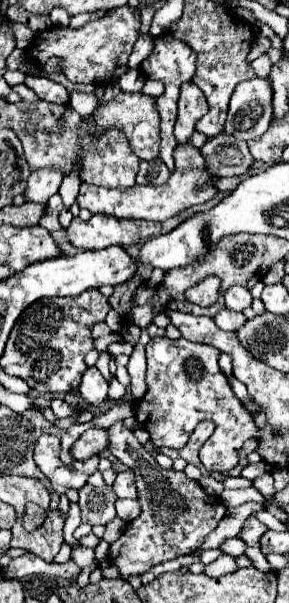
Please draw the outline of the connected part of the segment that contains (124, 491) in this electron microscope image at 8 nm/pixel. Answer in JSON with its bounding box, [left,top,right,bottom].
[113,470,133,498]

